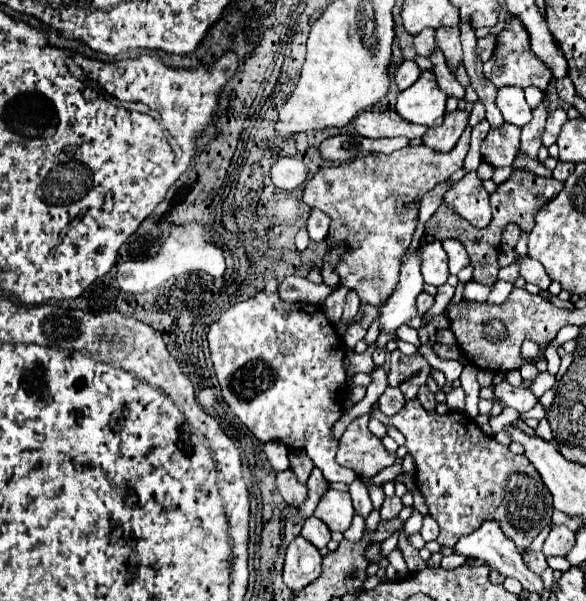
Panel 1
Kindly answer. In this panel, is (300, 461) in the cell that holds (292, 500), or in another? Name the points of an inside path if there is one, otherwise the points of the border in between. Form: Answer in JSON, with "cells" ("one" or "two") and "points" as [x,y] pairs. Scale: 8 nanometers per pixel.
{"cells":"two","points":[[290,469],[295,473],[297,480],[301,484],[307,485]]}

